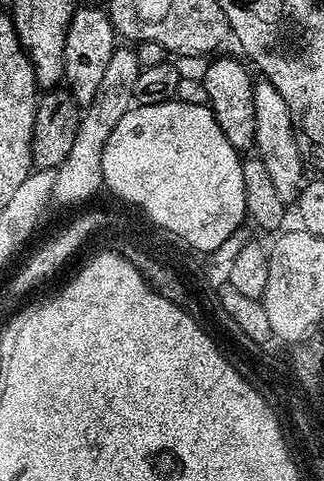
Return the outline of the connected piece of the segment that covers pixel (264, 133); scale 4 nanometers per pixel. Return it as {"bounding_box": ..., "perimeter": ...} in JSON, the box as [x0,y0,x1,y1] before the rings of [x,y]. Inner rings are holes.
{"bounding_box":[254,79,307,203],"perimeter":[[[265,79],[254,81],[254,102],[256,103],[254,149],[257,156],[261,157],[268,175],[272,175],[272,183],[280,199],[287,203],[297,202],[304,178],[307,176],[305,175],[307,166],[304,164],[304,150],[298,144],[292,115],[288,111],[288,103],[284,103],[280,91],[276,91],[276,87],[272,87],[272,83]],[[302,161],[304,166],[302,166]]]}

